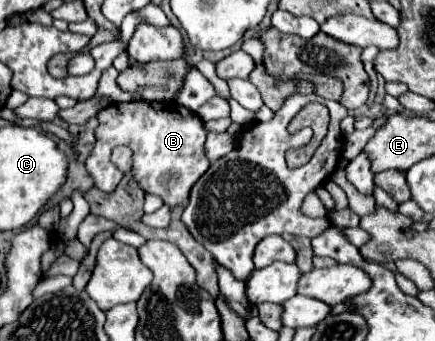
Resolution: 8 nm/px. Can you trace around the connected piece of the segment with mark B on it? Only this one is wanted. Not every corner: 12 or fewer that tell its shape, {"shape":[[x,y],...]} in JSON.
{"shape":[[112,103],[84,161],[114,191],[116,145],[170,207],[206,173],[202,119],[172,103]]}

